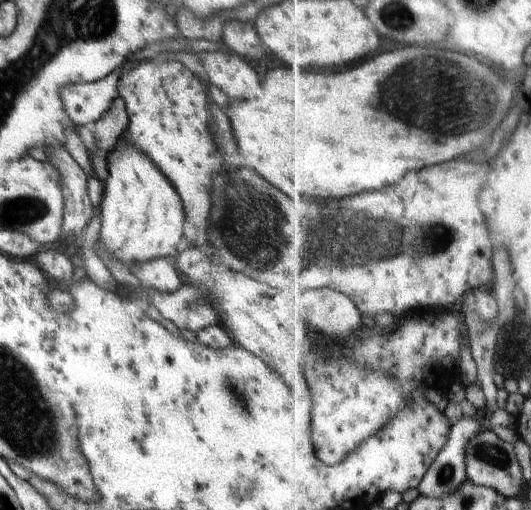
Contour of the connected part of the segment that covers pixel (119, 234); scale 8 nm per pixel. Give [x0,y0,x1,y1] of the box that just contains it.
[100,137,185,265]

